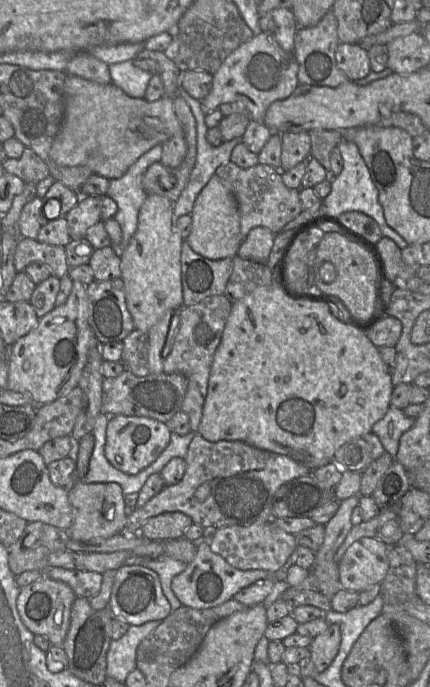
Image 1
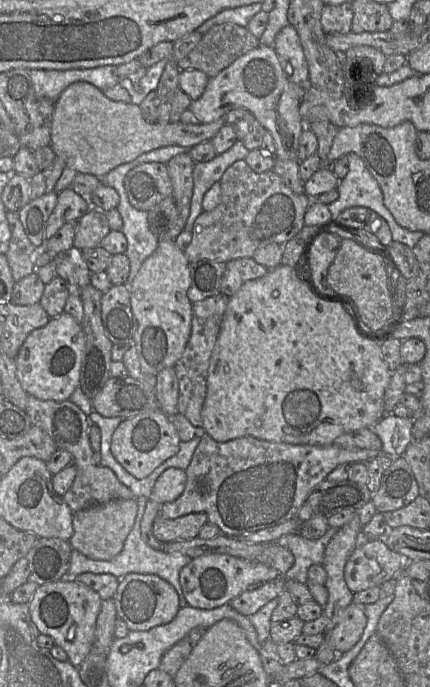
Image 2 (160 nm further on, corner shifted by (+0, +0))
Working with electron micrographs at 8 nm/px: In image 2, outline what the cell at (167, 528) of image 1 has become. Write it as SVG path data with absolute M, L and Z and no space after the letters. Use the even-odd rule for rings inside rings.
M195 512L174 519L157 517L153 534L161 542L189 540L198 537L199 531L208 522L206 513Z

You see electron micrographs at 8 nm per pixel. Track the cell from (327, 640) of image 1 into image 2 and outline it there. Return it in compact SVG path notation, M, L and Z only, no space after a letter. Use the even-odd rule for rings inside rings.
M352 603L342 613L341 620L330 630L330 641L338 654L351 649L361 638L367 623L365 606Z

